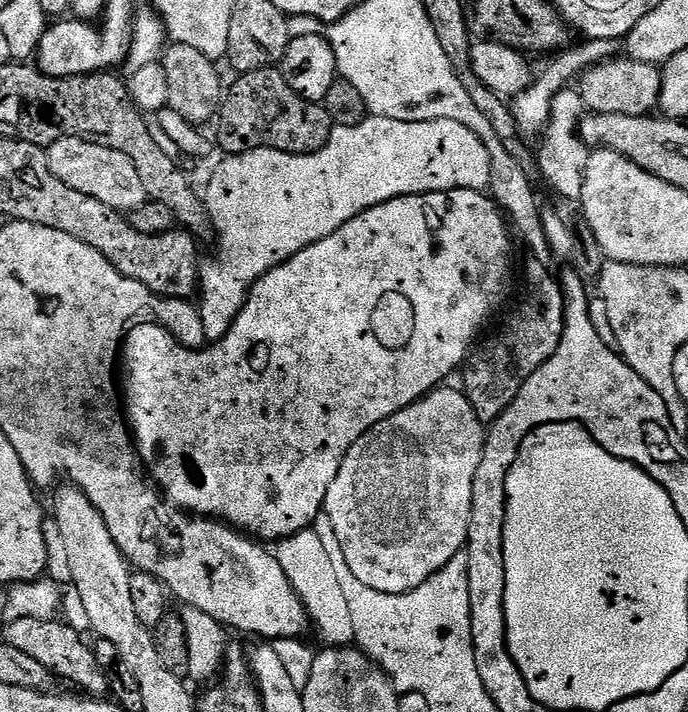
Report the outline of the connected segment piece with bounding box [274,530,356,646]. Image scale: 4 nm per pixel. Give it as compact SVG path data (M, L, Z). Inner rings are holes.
M305 530L293 536L285 536L275 545L274 555L290 586L294 586L298 598L304 603L309 621L320 630L323 643L328 646L348 646L355 641L356 635L350 622L346 598L342 598L342 586L338 586L338 578L334 578L334 556L328 553L323 538L312 531Z

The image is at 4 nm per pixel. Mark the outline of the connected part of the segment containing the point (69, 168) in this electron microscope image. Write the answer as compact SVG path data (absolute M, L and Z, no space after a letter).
M57 135L55 139L44 156L43 167L47 175L58 177L74 190L82 190L82 194L90 194L90 198L98 198L98 202L108 208L125 210L124 208L132 208L139 200L145 199L140 175L122 154L82 138Z

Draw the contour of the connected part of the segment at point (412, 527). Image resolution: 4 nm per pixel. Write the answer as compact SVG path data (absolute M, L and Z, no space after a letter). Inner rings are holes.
M451 387L440 388L437 392L432 392L429 396L424 396L421 400L416 400L413 404L408 404L405 408L398 409L393 416L388 416L385 420L378 421L369 432L362 433L360 437L357 435L349 443L344 455L340 458L336 471L333 472L331 480L328 481L328 487L324 489L322 512L325 517L328 515L328 524L332 527L332 536L336 539L337 546L340 547L340 552L338 552L339 559L344 560L346 566L350 566L350 574L354 574L354 578L358 578L358 582L362 582L362 586L370 586L370 590L389 592L390 594L409 592L410 589L417 588L419 584L430 579L437 570L448 564L465 547L466 509L469 507L472 495L468 451L471 450L472 439L476 436L476 420L472 416L475 416L474 410L470 406L462 406L458 394ZM408 448L412 451L413 462L416 463L416 493L412 496L410 489L400 488L397 490L396 496L388 496L386 489L372 488L372 483L379 478L380 472L388 472L392 468L394 475L400 476L403 474L404 464L400 461L400 456L406 455Z

